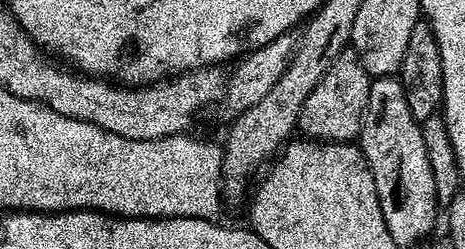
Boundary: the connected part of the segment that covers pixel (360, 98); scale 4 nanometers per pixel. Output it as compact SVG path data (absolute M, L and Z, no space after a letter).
M348 47L339 53L330 63L330 67L322 75L318 87L306 95L306 103L302 103L299 132L305 138L318 141L355 142L360 136L360 128L364 122L364 108L370 99L370 87L373 78L362 67L355 49Z

